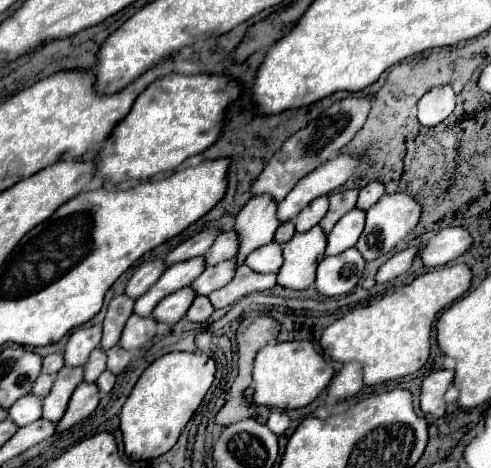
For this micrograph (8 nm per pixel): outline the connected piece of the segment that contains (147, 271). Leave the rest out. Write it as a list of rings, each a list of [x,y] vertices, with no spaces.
[[[154,260],[154,262],[142,264],[142,266],[134,272],[134,276],[130,278],[130,282],[126,284],[124,294],[130,296],[130,298],[134,298],[134,300],[140,298],[140,296],[162,276],[164,270],[166,270],[166,266],[164,266],[162,260]]]

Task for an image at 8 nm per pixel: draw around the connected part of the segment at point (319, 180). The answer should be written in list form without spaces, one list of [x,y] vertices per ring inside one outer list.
[[[336,156],[330,162],[324,162],[314,172],[310,172],[302,182],[298,182],[288,196],[278,204],[278,220],[292,220],[302,208],[306,208],[314,198],[330,194],[334,188],[342,186],[356,170],[360,158],[356,156]]]

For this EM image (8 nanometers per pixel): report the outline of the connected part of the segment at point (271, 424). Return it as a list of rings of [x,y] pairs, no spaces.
[[[274,410],[272,414],[270,414],[270,418],[268,418],[268,428],[274,432],[274,434],[284,434],[284,430],[290,426],[290,418],[286,416],[286,412],[278,412],[278,410]]]

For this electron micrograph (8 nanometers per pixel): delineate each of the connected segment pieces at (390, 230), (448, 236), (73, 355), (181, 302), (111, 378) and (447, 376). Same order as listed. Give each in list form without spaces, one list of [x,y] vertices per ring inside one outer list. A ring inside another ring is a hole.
[[[384,194],[368,212],[366,212],[366,228],[360,236],[360,240],[356,242],[356,248],[360,250],[360,254],[364,256],[364,260],[376,260],[384,254],[388,254],[400,240],[406,238],[406,234],[410,234],[418,220],[420,220],[420,204],[408,196],[408,194]]]
[[[444,228],[428,240],[428,244],[420,252],[420,258],[428,268],[444,266],[462,256],[470,248],[470,244],[472,244],[470,232],[462,228]]]
[[[88,326],[88,328],[76,328],[64,348],[64,364],[70,368],[84,366],[88,362],[88,356],[94,348],[98,348],[102,338],[102,326]]]
[[[186,286],[186,288],[178,290],[176,294],[166,296],[166,300],[162,300],[162,302],[154,308],[152,318],[154,318],[156,322],[176,324],[176,322],[188,312],[188,308],[190,308],[190,304],[192,304],[194,298],[196,298],[194,290]]]
[[[104,372],[98,380],[96,380],[96,386],[98,386],[98,390],[100,390],[100,394],[104,396],[104,394],[108,394],[110,390],[112,390],[112,386],[114,386],[114,382],[116,382],[116,376],[112,374],[112,372]]]
[[[438,370],[422,382],[422,394],[420,394],[422,412],[434,414],[434,416],[444,416],[444,412],[446,412],[444,392],[452,384],[452,380],[454,380],[454,370]]]

